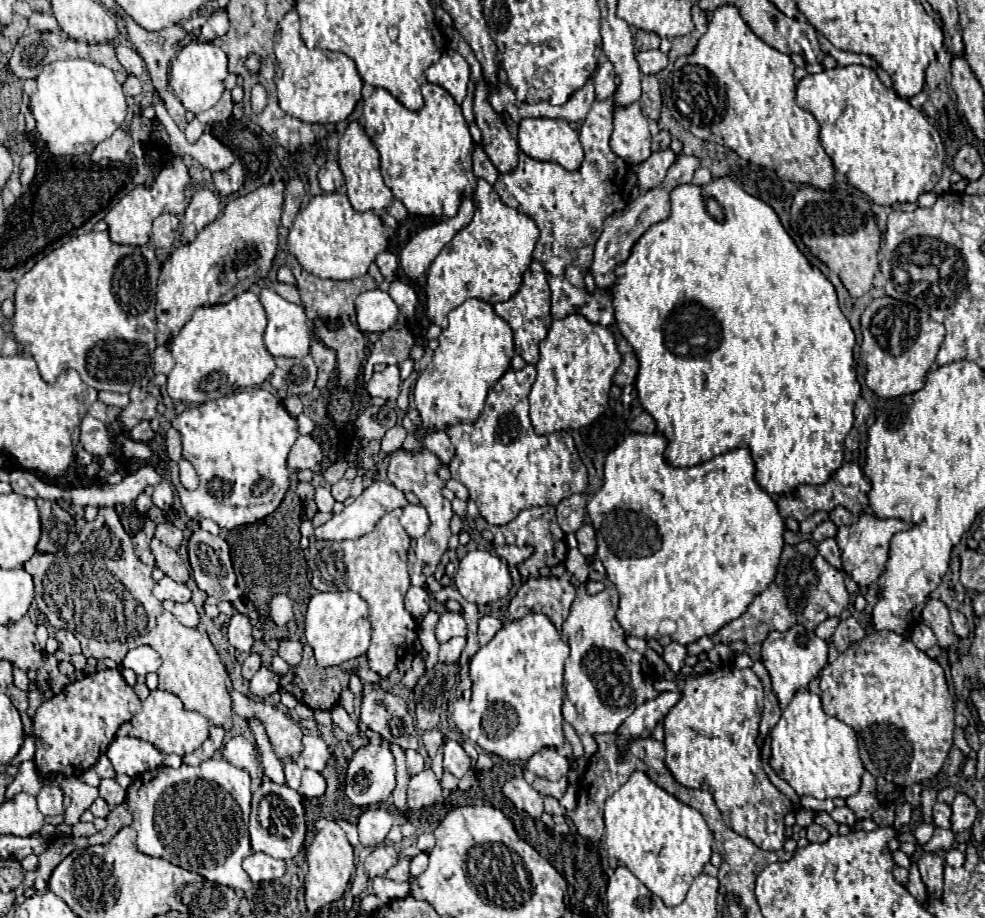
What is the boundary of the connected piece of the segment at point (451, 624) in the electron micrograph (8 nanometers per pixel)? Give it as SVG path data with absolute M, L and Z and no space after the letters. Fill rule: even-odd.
M444 611L438 621L438 627L436 627L436 639L440 643L446 643L448 639L452 639L456 635L466 635L466 621L460 613Z

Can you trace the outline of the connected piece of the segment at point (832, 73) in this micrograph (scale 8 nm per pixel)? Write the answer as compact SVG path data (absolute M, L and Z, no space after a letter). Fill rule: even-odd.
M848 65L806 75L796 85L796 103L818 119L822 147L830 155L836 171L842 173L850 185L862 191L876 205L906 201L914 203L922 193L934 189L938 181L934 167L936 147L944 145L939 132L928 123L920 109L912 107L906 99L900 99L894 91L884 87L872 69L862 65Z

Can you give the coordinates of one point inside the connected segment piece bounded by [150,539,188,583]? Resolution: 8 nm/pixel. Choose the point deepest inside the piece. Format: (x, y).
(167, 559)

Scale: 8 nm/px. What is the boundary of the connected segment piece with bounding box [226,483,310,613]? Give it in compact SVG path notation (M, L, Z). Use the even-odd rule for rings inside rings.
M292 483L284 501L272 515L264 517L258 523L236 527L226 537L232 553L234 571L244 591L244 597L250 599L256 611L260 613L268 611L268 603L278 593L284 593L284 595L290 593L288 595L290 599L302 601L302 603L306 603L310 597L310 581L306 573L306 559L300 547L300 531L298 531L302 513L298 505L294 505L294 487L296 485Z

